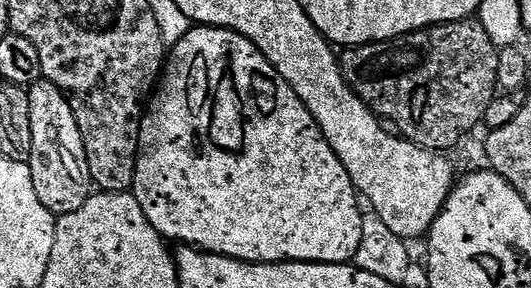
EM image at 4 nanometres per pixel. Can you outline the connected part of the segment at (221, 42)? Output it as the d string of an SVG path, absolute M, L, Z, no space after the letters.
M193 26L186 38L171 45L166 71L158 88L140 126L140 149L136 155L134 182L130 191L138 198L138 206L142 206L142 214L146 214L150 226L154 226L165 241L180 240L176 242L198 248L201 252L244 260L248 264L347 264L355 261L364 233L365 217L360 216L361 197L352 185L350 174L346 174L346 166L342 166L330 142L326 142L310 110L306 110L302 98L298 98L290 82L286 82L286 78L282 78L282 74L278 74L275 66L264 57L261 45L250 42L242 34L231 32L229 28Z

